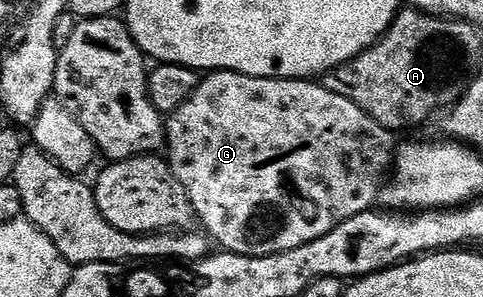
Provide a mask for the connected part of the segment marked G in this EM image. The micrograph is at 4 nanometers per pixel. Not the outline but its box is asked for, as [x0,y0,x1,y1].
[165,72,391,257]

